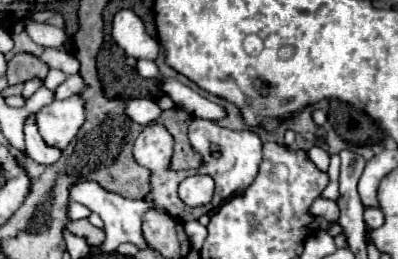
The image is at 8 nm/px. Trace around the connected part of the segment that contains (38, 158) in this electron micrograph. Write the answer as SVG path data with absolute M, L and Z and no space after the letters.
M30 116L26 120L26 126L24 126L24 134L26 134L26 150L30 154L30 158L36 162L36 164L54 164L56 162L56 156L60 156L62 152L58 148L52 148L48 146L40 134L38 134L38 128L36 128L36 118Z

